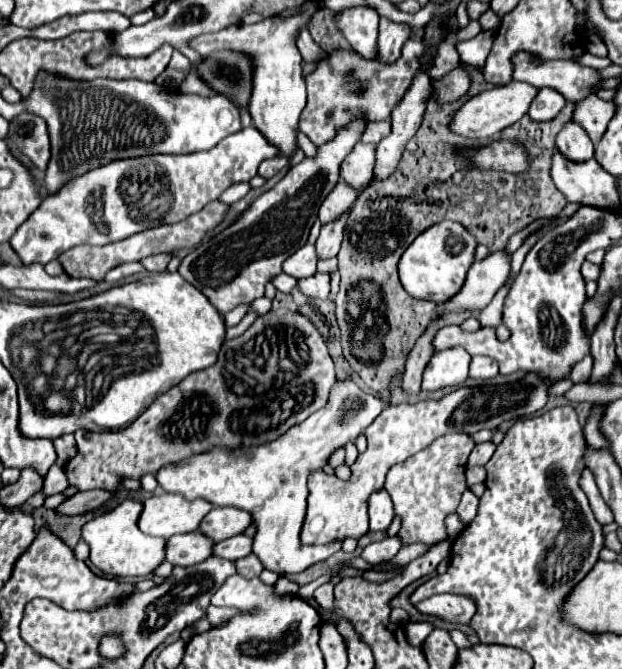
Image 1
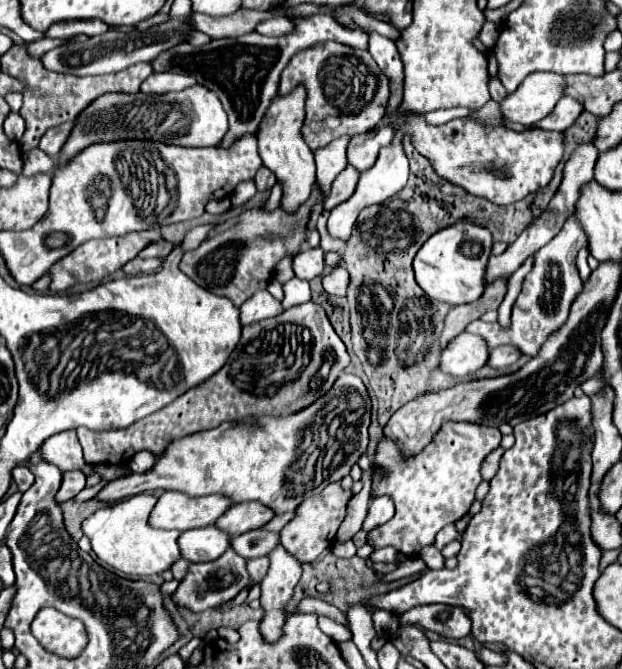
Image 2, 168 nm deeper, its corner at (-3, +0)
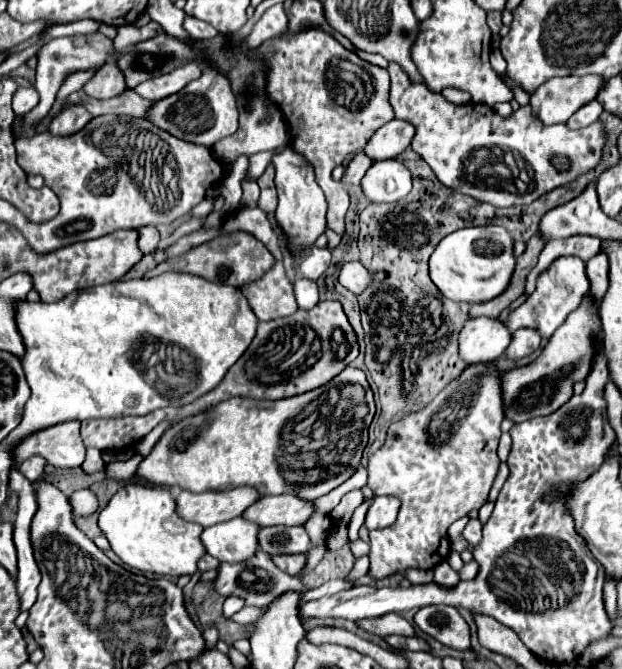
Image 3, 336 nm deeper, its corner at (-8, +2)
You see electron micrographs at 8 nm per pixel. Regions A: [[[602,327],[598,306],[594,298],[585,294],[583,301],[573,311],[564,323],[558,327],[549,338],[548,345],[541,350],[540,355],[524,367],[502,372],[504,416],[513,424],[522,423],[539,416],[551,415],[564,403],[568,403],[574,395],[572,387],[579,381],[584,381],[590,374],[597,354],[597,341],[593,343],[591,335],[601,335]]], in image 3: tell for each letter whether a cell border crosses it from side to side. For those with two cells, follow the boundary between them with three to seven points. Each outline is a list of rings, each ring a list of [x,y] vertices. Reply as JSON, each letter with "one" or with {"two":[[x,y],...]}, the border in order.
{"A":"one"}

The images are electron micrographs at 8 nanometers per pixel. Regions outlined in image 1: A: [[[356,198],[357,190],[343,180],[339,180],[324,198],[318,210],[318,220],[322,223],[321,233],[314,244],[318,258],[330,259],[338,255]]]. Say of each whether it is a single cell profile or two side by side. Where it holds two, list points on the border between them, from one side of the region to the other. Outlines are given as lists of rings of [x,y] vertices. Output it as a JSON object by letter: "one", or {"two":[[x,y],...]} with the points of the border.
{"A":{"two":[[351,208],[336,217],[322,225]]}}

